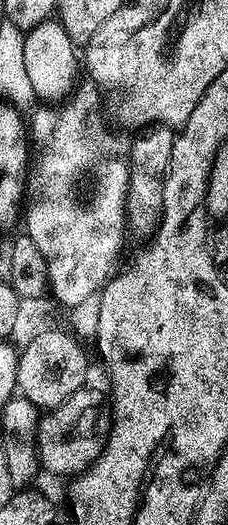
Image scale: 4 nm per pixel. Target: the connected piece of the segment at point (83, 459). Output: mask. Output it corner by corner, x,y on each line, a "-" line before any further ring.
80,388
60,406
47,410
41,416
40,426
36,432
36,450
45,474
53,473
56,477
72,479
85,473
100,458
110,421
106,416
105,402
103,405
99,395
91,393
89,389

